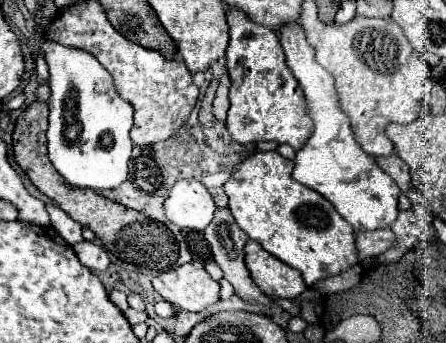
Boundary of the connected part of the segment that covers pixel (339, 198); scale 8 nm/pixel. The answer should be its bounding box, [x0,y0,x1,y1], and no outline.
[278,25,398,231]

